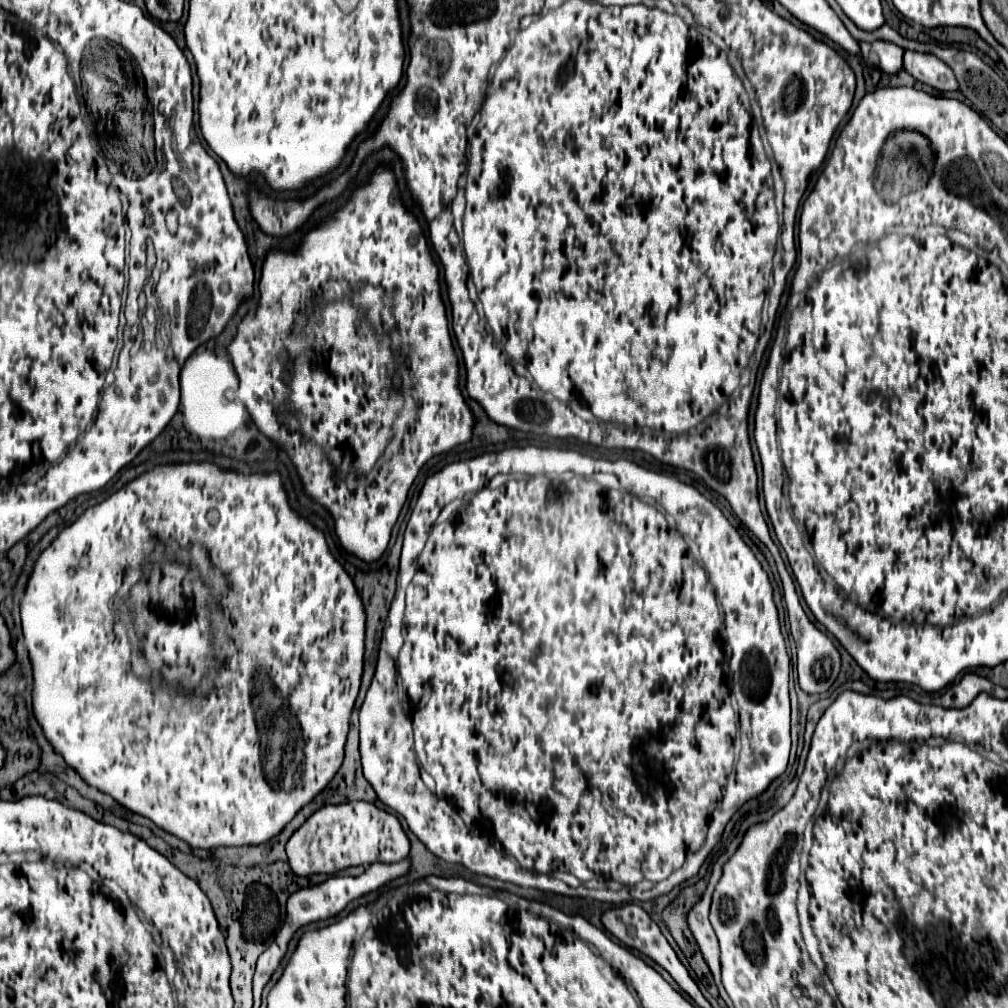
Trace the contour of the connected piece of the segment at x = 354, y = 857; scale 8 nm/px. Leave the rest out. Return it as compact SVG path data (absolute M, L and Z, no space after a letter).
M346 802L324 806L314 812L286 844L288 864L296 876L334 874L353 866L368 867L374 862L400 862L410 854L410 840L400 820L368 802Z

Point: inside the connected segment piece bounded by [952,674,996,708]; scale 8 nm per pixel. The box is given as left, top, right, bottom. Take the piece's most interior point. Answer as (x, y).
(967, 689)

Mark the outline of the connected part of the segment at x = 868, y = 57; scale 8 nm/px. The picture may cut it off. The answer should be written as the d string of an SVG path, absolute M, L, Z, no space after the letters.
M876 40L872 44L860 44L860 48L868 66L880 68L886 74L898 74L904 68L904 50L896 44Z

